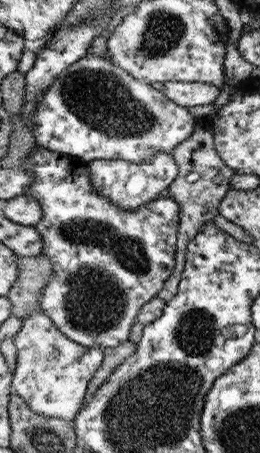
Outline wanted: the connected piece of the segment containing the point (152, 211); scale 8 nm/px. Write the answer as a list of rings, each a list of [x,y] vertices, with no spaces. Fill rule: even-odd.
[[[35,147],[35,152],[20,169],[34,173],[33,185],[26,191],[26,195],[41,205],[43,214],[36,228],[44,240],[42,251],[52,263],[52,276],[41,290],[39,305],[71,340],[87,348],[104,349],[128,341],[130,328],[136,323],[140,308],[157,297],[164,282],[173,274],[180,206],[165,192],[153,202],[133,211],[118,208],[118,204],[112,204],[108,198],[98,196],[96,188],[90,189],[90,183],[72,183],[74,169],[86,166],[85,161],[72,155]]]

